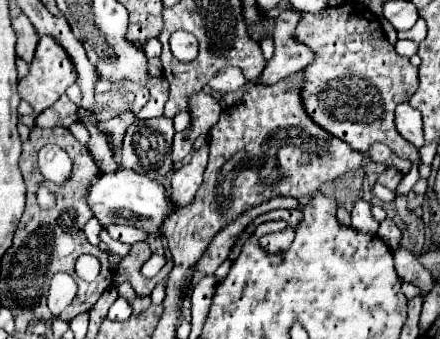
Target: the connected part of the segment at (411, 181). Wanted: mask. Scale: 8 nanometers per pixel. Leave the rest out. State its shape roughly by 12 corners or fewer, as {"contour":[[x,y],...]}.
{"contour":[[419,165],[411,167],[411,171],[401,179],[395,195],[405,195],[413,189],[419,179]]}

